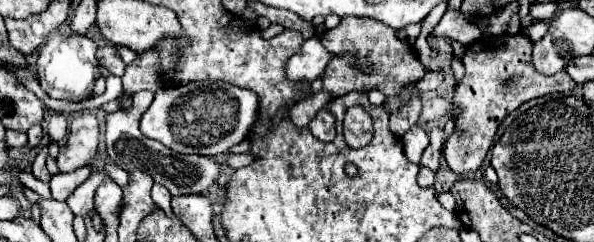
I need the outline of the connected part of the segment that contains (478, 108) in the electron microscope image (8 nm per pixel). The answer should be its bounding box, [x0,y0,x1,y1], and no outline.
[444,33,576,175]

